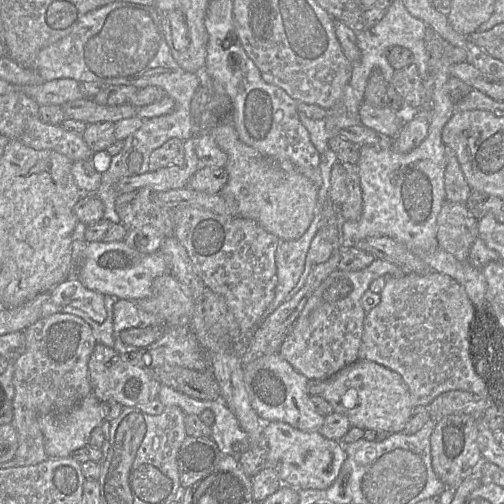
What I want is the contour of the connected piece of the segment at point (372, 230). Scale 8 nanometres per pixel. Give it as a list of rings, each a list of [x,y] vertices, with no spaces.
[[[450,44],[444,45],[442,57],[437,65],[434,94],[432,99],[432,120],[429,131],[422,143],[408,153],[398,153],[392,149],[392,138],[381,136],[376,146],[359,148],[360,158],[357,170],[362,190],[363,211],[359,220],[345,221],[343,224],[344,244],[355,245],[355,242],[373,236],[387,236],[406,247],[419,247],[433,251],[439,247],[437,240],[437,216],[441,211],[445,198],[444,173],[448,159],[448,149],[442,141],[442,130],[454,114],[457,103],[453,103],[447,95],[447,83],[450,66],[453,64],[450,55]]]

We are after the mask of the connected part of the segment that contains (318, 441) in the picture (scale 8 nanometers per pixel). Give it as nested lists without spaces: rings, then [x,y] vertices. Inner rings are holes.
[[[282,421],[263,423],[263,443],[267,446],[267,465],[272,466],[278,473],[281,482],[295,489],[326,489],[337,478],[341,466],[346,459],[343,443],[326,438],[318,431],[299,430]]]

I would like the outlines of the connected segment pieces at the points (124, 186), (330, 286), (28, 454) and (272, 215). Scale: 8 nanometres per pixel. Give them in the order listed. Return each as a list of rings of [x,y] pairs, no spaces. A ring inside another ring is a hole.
[[[195,136],[183,141],[183,147],[182,165],[171,165],[141,175],[123,177],[115,183],[115,190],[120,195],[140,188],[160,192],[185,188],[191,176],[202,169],[203,164],[195,151]]]
[[[377,258],[362,270],[337,269],[333,271],[309,297],[278,352],[308,379],[327,380],[331,378],[358,360],[363,323],[367,313],[361,305],[363,294],[379,277],[403,275],[405,273],[395,264]]]
[[[61,312],[41,318],[27,327],[23,333],[26,350],[13,362],[12,381],[15,394],[12,399],[13,418],[11,424],[17,433],[18,448],[12,460],[16,460],[18,466],[30,466],[48,459],[44,448],[44,437],[38,423],[39,417],[46,414],[65,414],[92,393],[88,361],[97,342],[91,327],[82,318]]]
[[[218,125],[210,134],[228,157],[225,165],[228,181],[218,194],[225,200],[231,215],[255,221],[279,240],[300,238],[307,231],[315,216],[318,196],[317,186],[298,172],[289,162],[263,155],[255,148],[243,143],[233,125]]]

